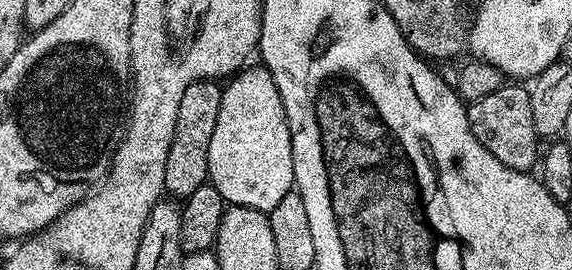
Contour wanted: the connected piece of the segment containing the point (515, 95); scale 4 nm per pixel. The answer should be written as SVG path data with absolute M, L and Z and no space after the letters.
M504 83L493 95L485 95L485 99L477 99L467 105L467 118L473 135L507 169L515 169L518 173L526 173L536 168L541 157L541 138L537 135L537 127L533 127L533 103L531 90L519 83Z

